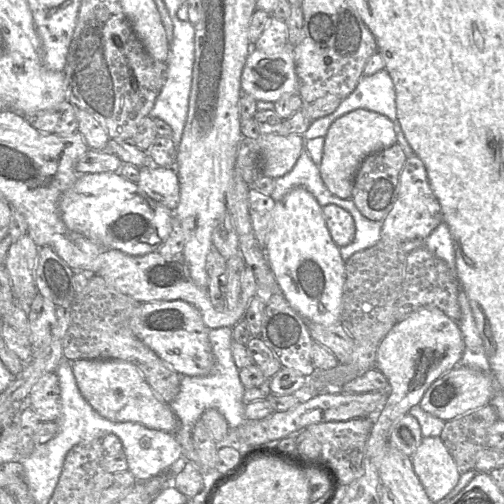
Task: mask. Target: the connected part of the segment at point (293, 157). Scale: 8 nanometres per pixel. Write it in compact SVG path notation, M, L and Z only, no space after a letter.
M260 134L255 140L261 153L262 174L273 179L289 172L304 149L303 135Z

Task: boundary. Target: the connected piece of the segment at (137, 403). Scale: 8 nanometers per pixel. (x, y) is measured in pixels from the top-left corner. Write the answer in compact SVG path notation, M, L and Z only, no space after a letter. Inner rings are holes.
M78 359L71 363L82 396L99 415L113 422L134 422L173 434L182 446L182 456L200 470L191 427L183 426L170 405L157 397L137 366L119 359Z

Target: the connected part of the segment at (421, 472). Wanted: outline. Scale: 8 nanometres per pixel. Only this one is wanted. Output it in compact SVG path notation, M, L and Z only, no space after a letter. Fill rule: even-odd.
M439 436L422 437L411 460L415 474L434 503L443 499L458 483L461 473Z

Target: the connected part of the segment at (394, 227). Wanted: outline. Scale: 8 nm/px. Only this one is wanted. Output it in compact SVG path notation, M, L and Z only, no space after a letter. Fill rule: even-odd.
M416 154L407 157L400 174L396 200L382 221L380 241L399 240L404 242L415 238L427 238L441 221L441 206L432 191L423 161Z

